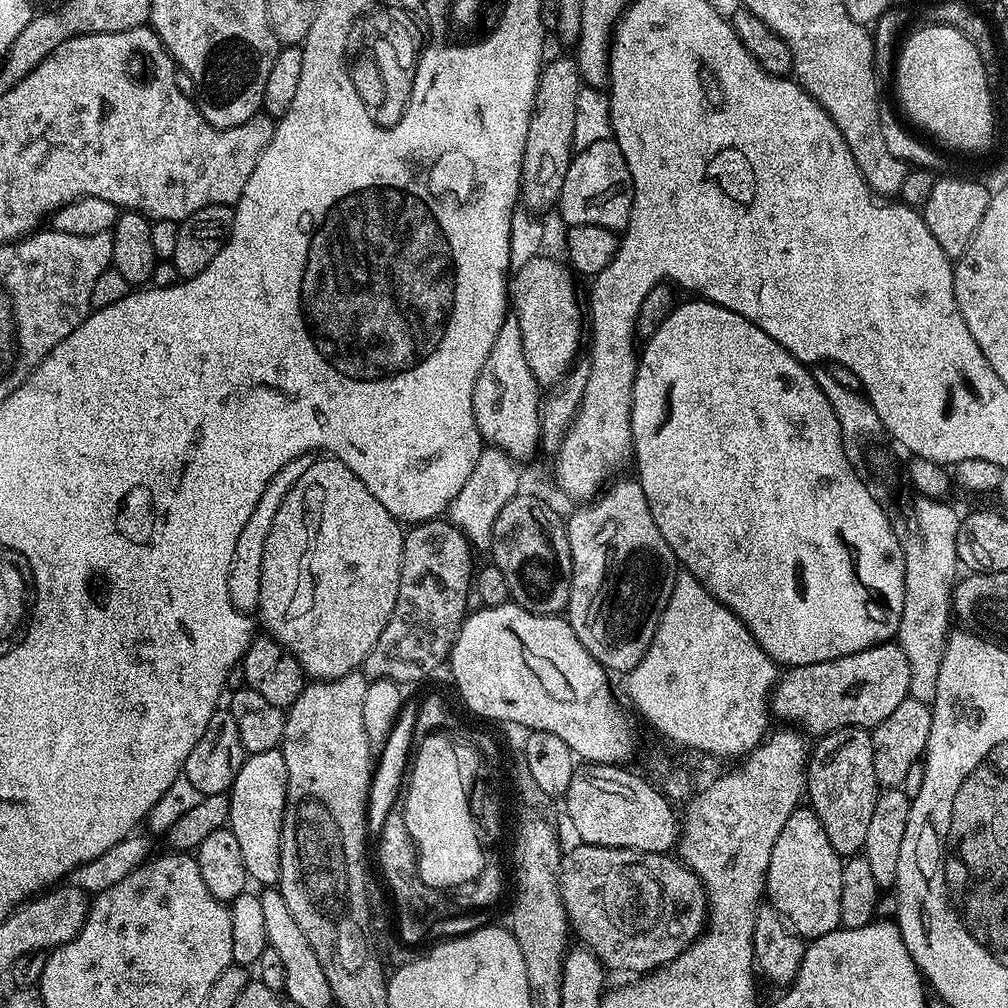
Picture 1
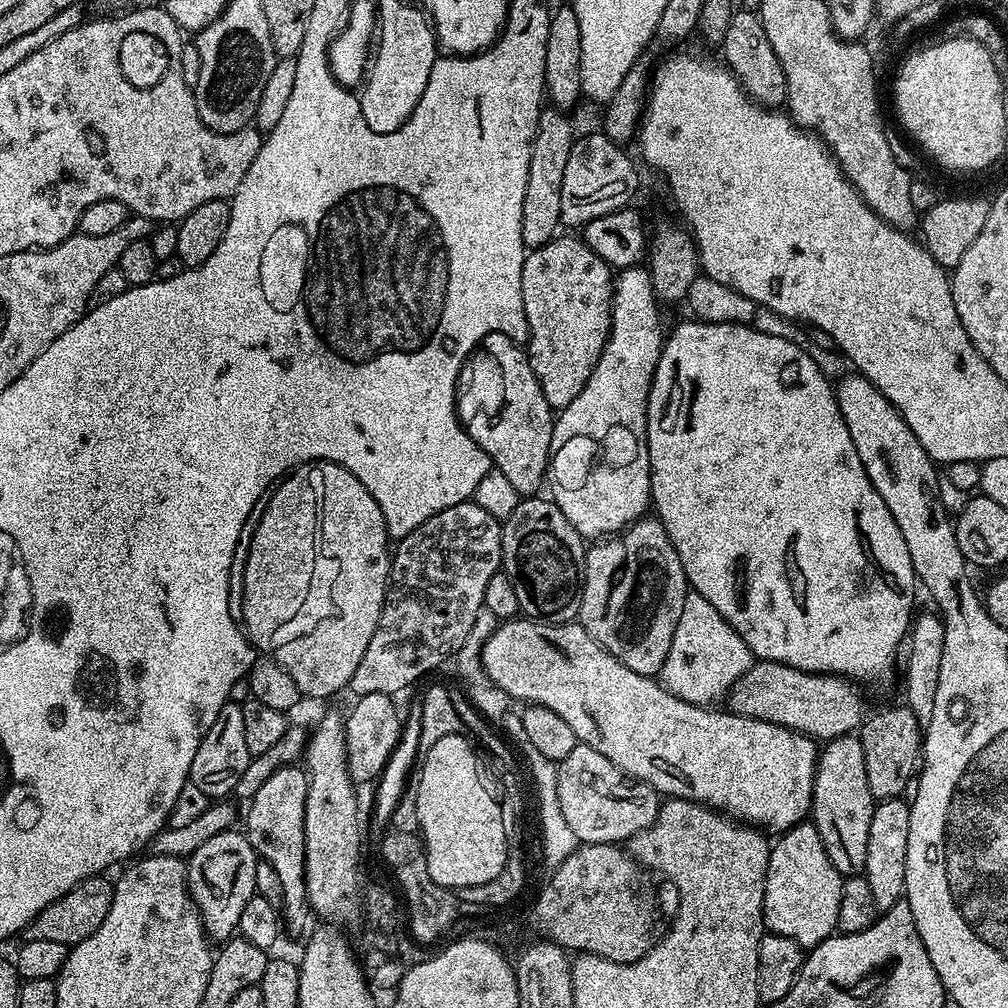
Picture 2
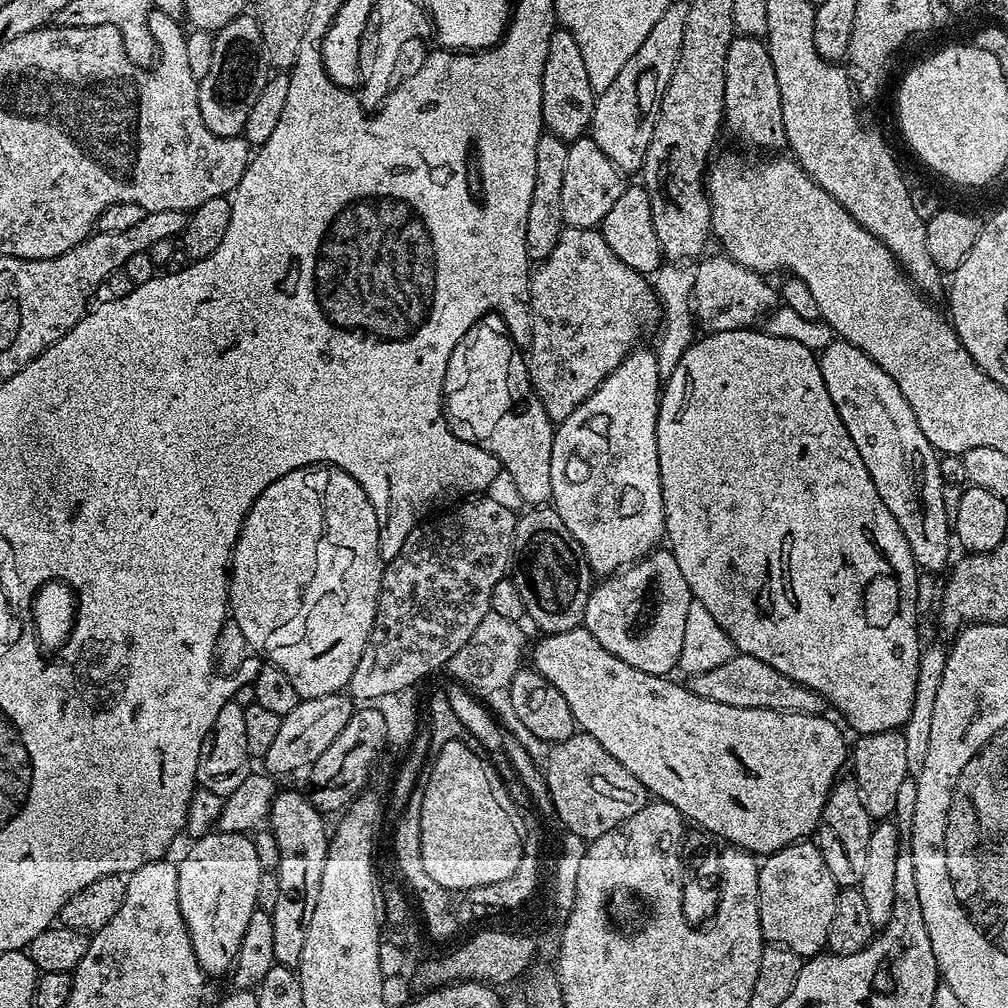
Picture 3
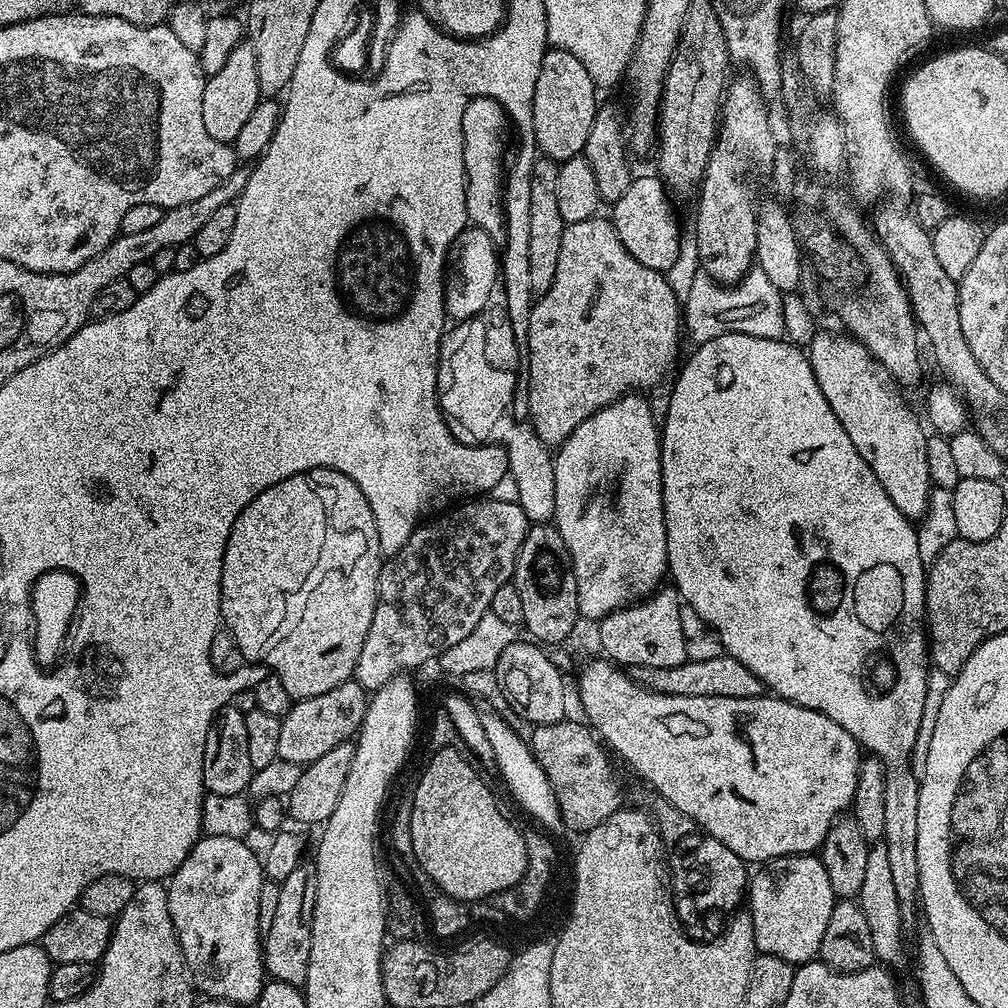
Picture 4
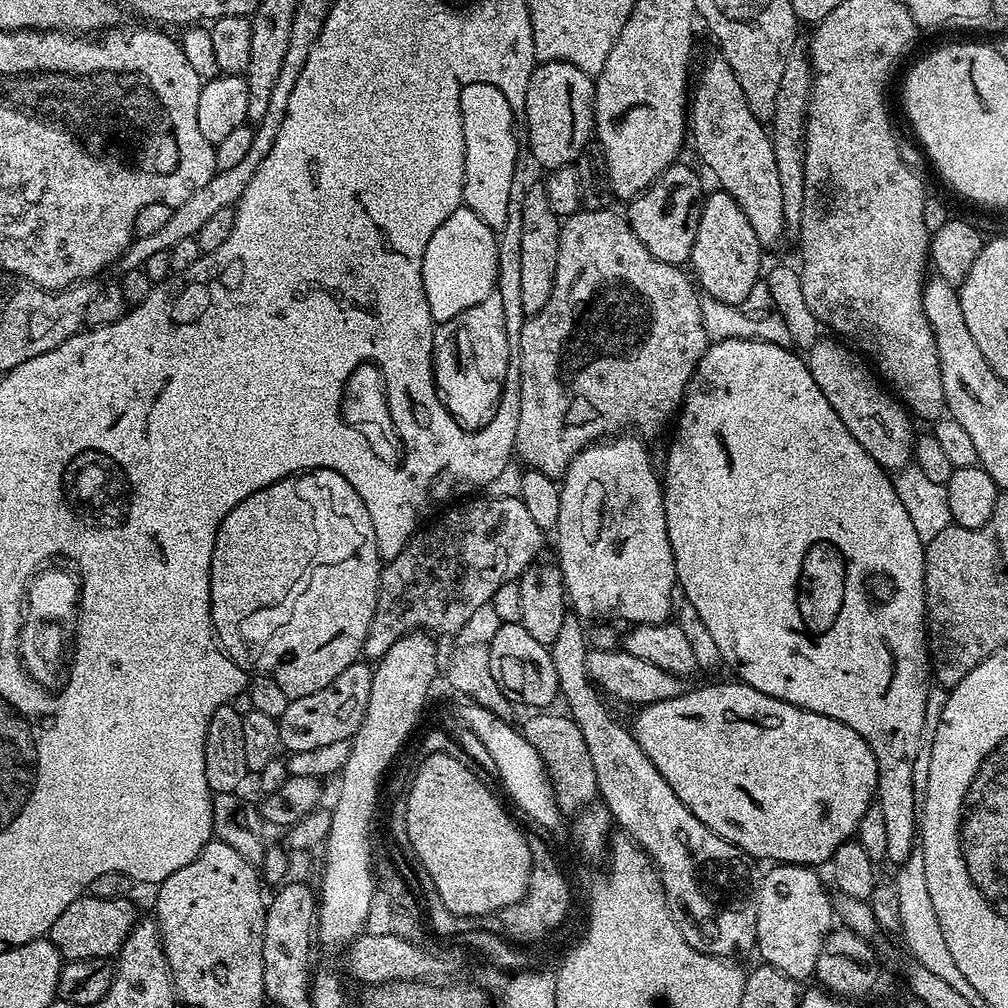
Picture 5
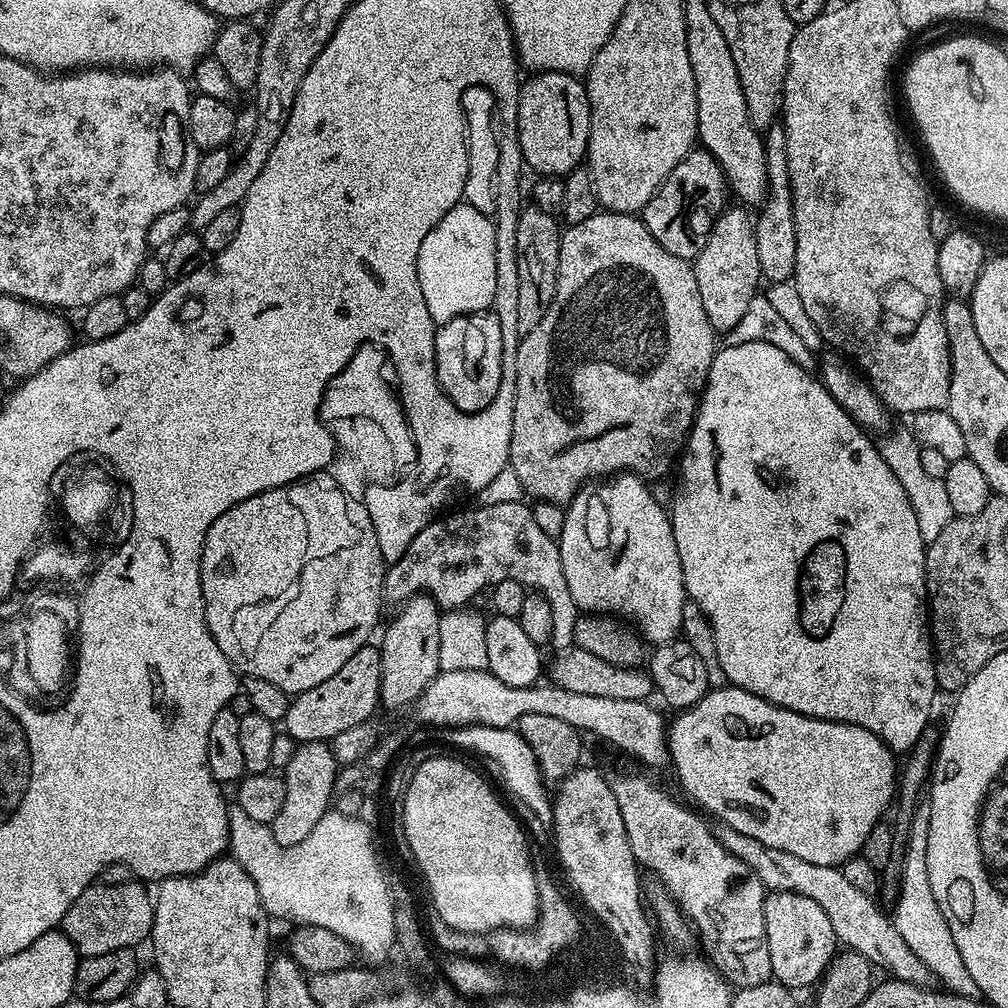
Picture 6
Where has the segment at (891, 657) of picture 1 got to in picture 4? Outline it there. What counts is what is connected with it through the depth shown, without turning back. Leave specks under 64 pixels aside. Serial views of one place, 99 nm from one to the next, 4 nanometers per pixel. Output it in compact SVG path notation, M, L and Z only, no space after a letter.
M721 654L718 658L686 660L676 667L640 667L633 669L633 677L649 691L672 697L722 697L754 698L765 695L766 689L760 679L738 658Z

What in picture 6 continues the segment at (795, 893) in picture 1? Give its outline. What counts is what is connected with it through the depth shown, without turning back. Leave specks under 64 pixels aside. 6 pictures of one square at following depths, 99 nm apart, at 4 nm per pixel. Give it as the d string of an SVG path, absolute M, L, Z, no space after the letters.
M769 891L764 898L764 913L766 946L770 950L773 977L793 990L811 989L828 971L828 965L838 952L838 941L834 926L830 926L830 918L826 918L822 906L818 906L814 898L793 892Z

